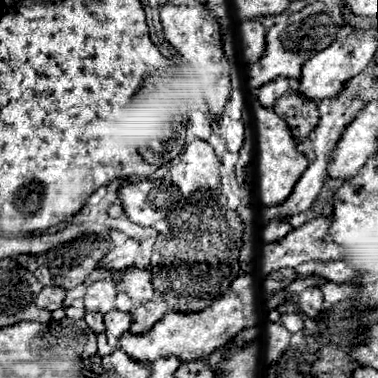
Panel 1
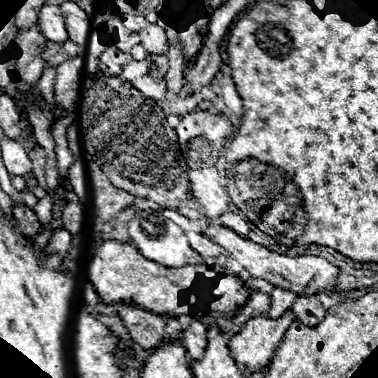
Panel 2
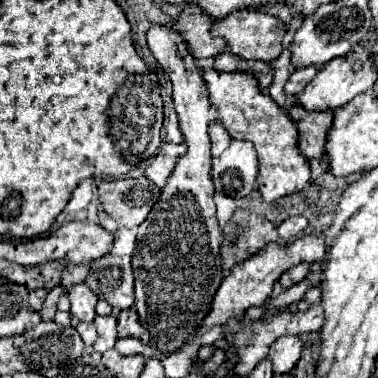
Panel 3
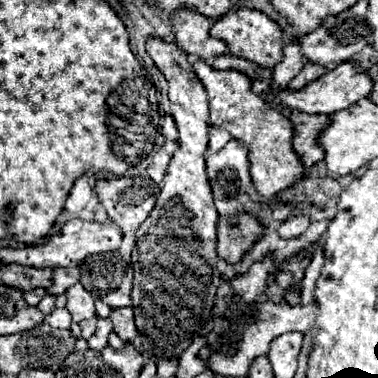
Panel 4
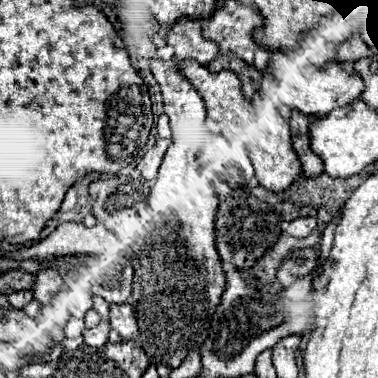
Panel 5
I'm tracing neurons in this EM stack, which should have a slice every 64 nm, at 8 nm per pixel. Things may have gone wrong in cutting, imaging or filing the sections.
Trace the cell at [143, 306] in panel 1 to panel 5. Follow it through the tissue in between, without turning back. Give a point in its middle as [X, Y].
[123, 319]

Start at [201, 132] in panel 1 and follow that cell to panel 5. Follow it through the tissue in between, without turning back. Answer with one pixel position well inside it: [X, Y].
[162, 125]

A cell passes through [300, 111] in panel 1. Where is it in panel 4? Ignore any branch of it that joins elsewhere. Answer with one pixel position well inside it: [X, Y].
[304, 144]

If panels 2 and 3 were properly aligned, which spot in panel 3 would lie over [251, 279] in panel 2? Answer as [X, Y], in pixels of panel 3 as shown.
[211, 84]

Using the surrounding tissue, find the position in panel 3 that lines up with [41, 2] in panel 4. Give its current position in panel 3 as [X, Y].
[46, 3]

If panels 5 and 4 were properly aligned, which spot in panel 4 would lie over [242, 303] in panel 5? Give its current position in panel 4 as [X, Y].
[238, 308]

